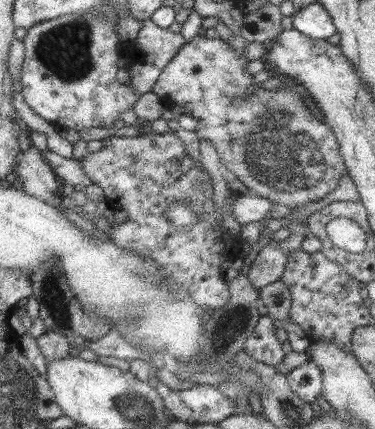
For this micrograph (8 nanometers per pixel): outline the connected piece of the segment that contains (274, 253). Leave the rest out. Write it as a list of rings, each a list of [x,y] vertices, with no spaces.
[[[276,244],[265,245],[252,261],[246,277],[257,290],[279,281],[286,258],[287,255]]]

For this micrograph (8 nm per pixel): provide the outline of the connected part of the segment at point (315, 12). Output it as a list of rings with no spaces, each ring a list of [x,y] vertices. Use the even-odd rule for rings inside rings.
[[[316,1],[292,14],[292,28],[307,38],[326,39],[335,34],[335,26],[327,11]]]

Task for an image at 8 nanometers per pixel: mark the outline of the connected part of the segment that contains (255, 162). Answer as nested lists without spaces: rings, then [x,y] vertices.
[[[196,35],[169,60],[150,92],[158,98],[169,98],[197,120],[194,129],[196,137],[211,142],[222,170],[227,176],[236,177],[250,194],[290,210],[323,199],[336,188],[339,178],[346,172],[338,153],[337,139],[322,120],[309,113],[300,95],[290,91],[255,89],[255,82],[251,82],[252,75],[246,72],[247,63],[243,52],[238,56],[219,38]]]

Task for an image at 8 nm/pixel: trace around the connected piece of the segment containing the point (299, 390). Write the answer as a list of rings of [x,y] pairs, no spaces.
[[[309,358],[285,374],[285,379],[287,379],[289,389],[301,401],[311,405],[319,397],[322,385],[321,371],[317,369],[313,361],[309,361]]]

